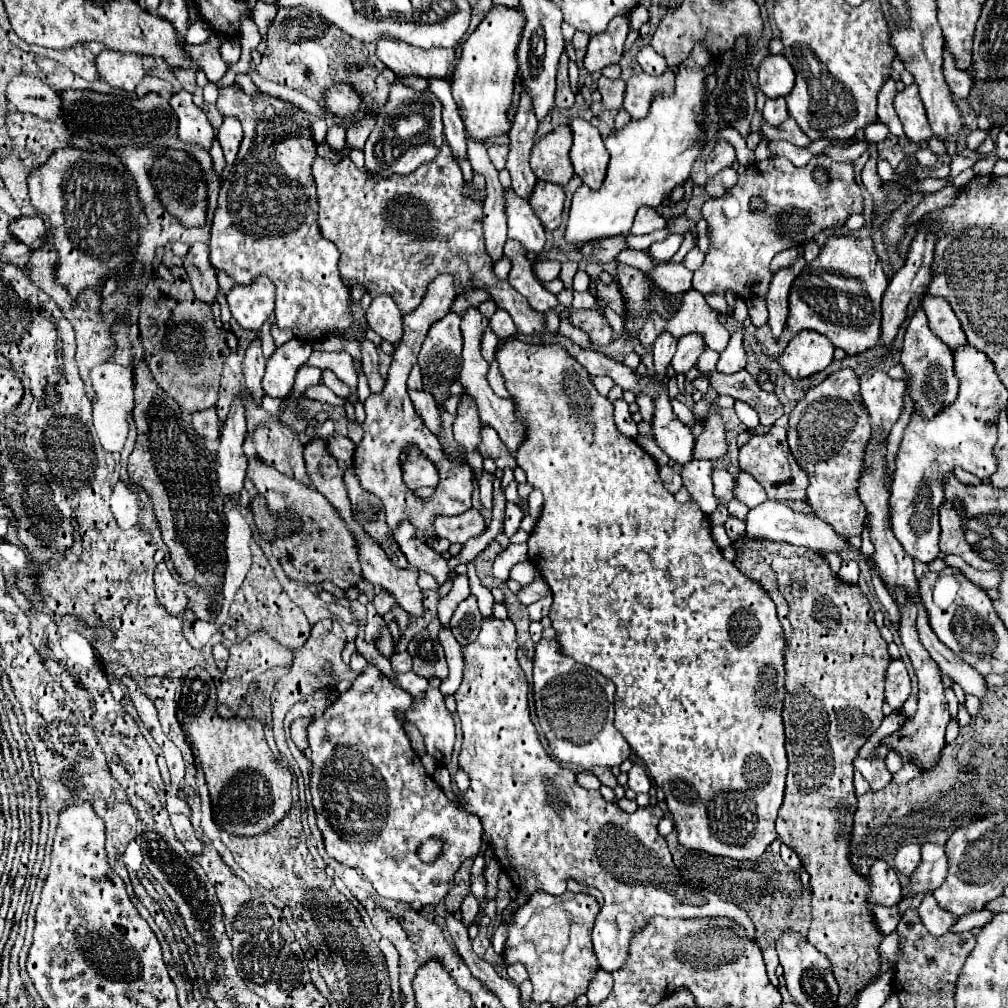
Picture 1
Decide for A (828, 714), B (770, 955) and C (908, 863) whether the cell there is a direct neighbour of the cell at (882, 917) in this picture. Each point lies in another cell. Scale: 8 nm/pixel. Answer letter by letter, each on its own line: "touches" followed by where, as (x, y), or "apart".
A: touches (874, 922)
B: apart
C: apart

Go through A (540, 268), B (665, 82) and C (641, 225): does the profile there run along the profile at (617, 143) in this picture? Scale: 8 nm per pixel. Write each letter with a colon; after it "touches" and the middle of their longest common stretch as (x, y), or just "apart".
A: apart
B: touches (656, 94)
C: touches (637, 211)

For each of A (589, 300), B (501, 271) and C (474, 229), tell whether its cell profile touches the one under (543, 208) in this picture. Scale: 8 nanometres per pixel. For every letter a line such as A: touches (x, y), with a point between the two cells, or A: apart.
A: apart
B: apart
C: apart

